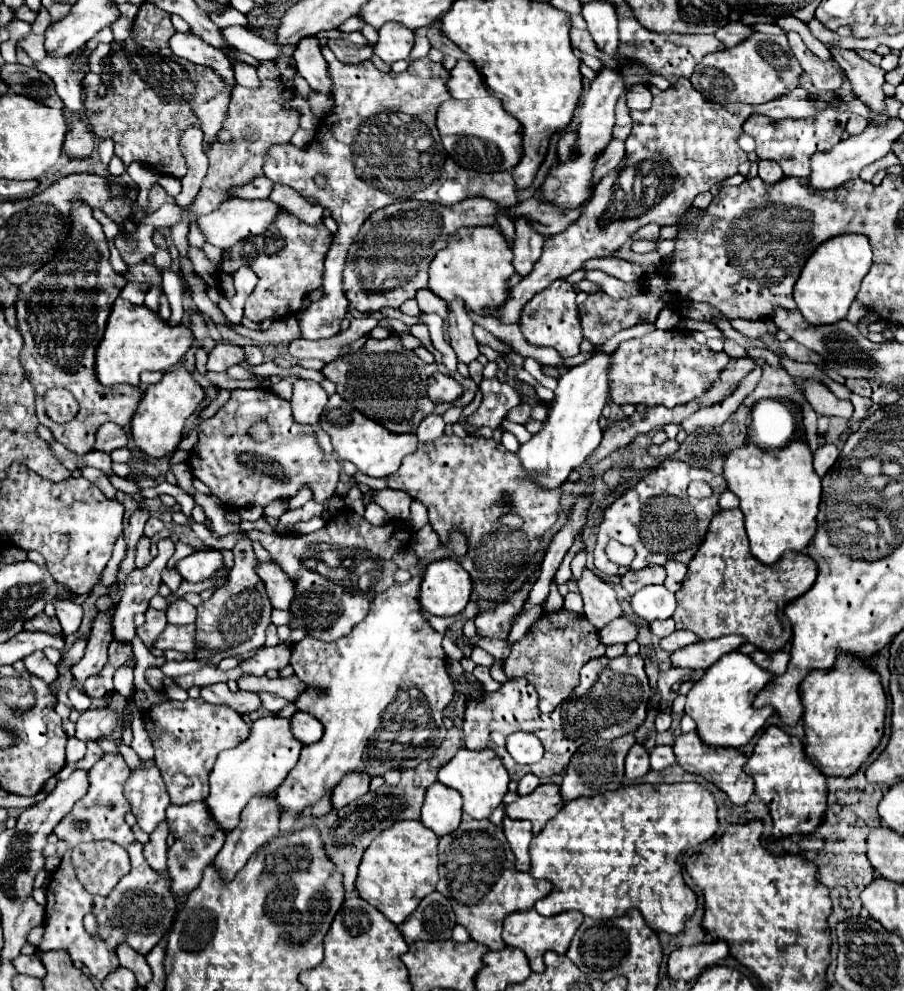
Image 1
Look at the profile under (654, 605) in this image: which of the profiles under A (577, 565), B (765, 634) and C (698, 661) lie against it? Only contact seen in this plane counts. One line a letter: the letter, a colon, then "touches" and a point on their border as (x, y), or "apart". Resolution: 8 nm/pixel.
A: apart
B: touches (676, 604)
C: apart

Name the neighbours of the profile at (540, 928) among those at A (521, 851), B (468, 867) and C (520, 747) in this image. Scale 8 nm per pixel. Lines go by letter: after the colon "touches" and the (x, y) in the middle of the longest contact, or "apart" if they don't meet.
A: apart
B: touches (506, 917)
C: apart

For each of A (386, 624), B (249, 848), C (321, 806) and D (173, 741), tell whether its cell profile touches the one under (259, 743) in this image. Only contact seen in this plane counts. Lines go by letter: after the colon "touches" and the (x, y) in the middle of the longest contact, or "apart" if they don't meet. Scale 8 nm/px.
A: touches (290, 769)
B: touches (245, 806)
C: apart
D: touches (216, 759)

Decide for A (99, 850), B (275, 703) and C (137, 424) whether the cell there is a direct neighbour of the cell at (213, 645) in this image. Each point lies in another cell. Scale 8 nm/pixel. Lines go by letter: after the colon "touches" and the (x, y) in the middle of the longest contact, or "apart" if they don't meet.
A: apart
B: apart
C: apart

